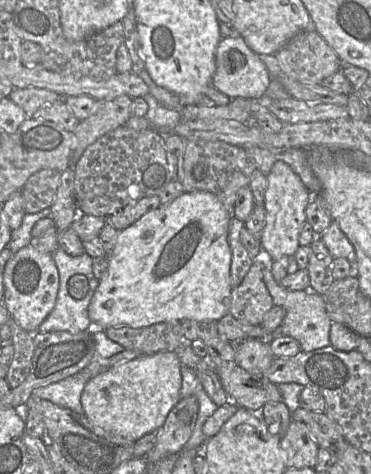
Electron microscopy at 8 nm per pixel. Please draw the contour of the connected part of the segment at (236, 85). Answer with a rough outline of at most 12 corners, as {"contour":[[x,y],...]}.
{"contour":[[241,36],[216,49],[212,86],[231,99],[261,97],[271,77]]}

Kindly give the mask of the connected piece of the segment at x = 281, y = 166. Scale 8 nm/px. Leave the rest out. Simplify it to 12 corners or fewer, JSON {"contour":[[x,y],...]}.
{"contour":[[283,161],[267,174],[260,246],[293,256],[309,193]]}

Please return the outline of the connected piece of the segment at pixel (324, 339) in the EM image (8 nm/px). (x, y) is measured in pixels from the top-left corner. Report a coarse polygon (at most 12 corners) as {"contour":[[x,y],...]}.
{"contour":[[271,269],[263,279],[285,310],[277,334],[303,352],[329,346],[332,322],[323,296],[289,291]]}

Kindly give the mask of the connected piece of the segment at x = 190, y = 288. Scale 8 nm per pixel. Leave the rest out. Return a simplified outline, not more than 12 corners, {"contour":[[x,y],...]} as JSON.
{"contour":[[184,192],[119,231],[95,327],[229,314],[231,217]]}

